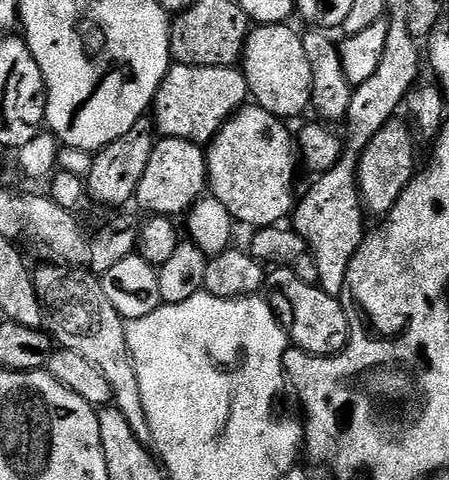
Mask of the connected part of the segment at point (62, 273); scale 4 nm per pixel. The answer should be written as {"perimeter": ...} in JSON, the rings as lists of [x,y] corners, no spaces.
{"perimeter":[[[43,263],[34,270],[35,291],[43,308],[43,320],[48,334],[62,348],[81,355],[81,359],[93,363],[97,371],[109,383],[114,408],[125,415],[130,430],[143,446],[151,445],[149,415],[145,415],[145,403],[141,403],[141,383],[137,383],[137,371],[127,342],[127,326],[122,315],[113,311],[113,303],[105,299],[100,278],[79,267]]]}

